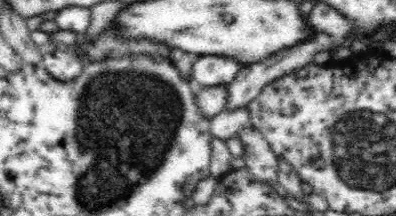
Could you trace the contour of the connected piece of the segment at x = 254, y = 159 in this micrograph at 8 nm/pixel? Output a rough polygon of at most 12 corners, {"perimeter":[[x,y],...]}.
{"perimeter":[[245,126],[236,137],[252,181],[275,183],[279,158],[263,135]]}

